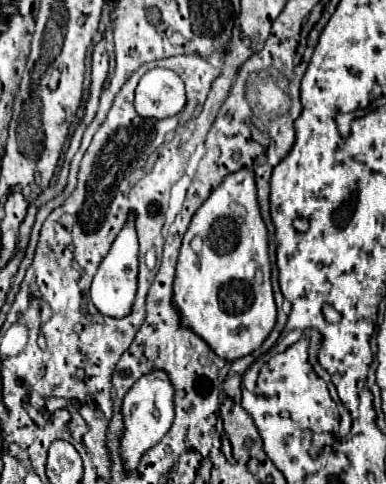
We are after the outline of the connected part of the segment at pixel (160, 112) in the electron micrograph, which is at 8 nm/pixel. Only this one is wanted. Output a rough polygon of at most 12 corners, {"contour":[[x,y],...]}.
{"contour":[[150,69],[136,87],[144,119],[178,115],[186,105],[182,79]]}

